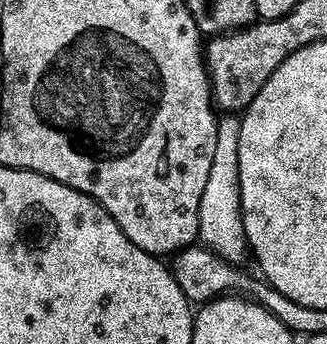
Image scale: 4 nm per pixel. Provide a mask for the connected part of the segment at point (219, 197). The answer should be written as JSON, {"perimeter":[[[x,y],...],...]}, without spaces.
{"perimeter":[[[235,115],[219,117],[217,148],[213,150],[213,167],[209,167],[209,179],[205,191],[201,191],[198,240],[213,250],[221,259],[232,263],[248,260],[249,246],[245,235],[245,223],[241,211],[241,183],[239,182],[239,132],[241,120]]]}

